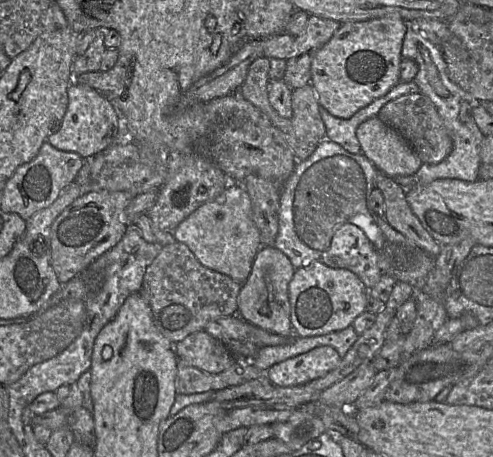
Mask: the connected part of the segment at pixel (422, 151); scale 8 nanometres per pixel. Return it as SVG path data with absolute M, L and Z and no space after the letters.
M407 94L390 101L382 107L378 118L396 130L409 143L422 163L437 164L443 161L453 149L453 141L429 97L422 94Z

